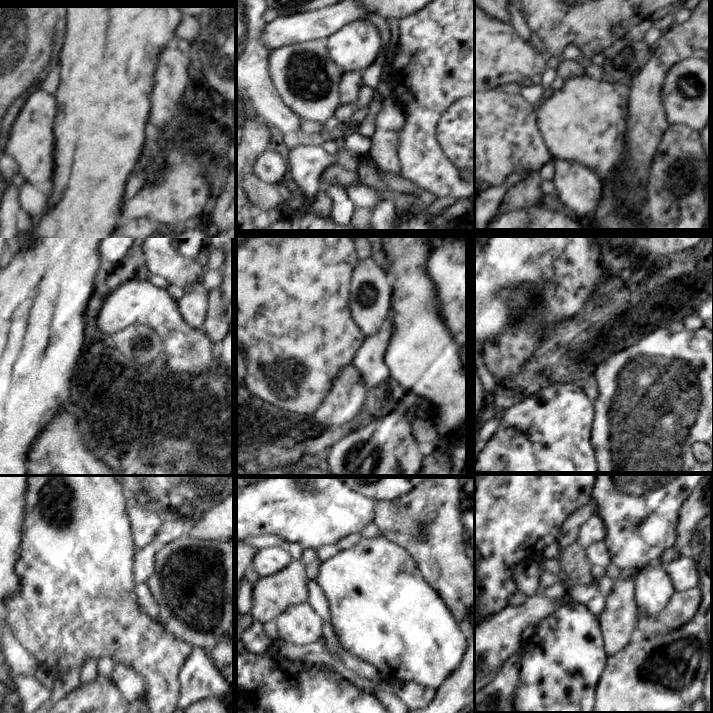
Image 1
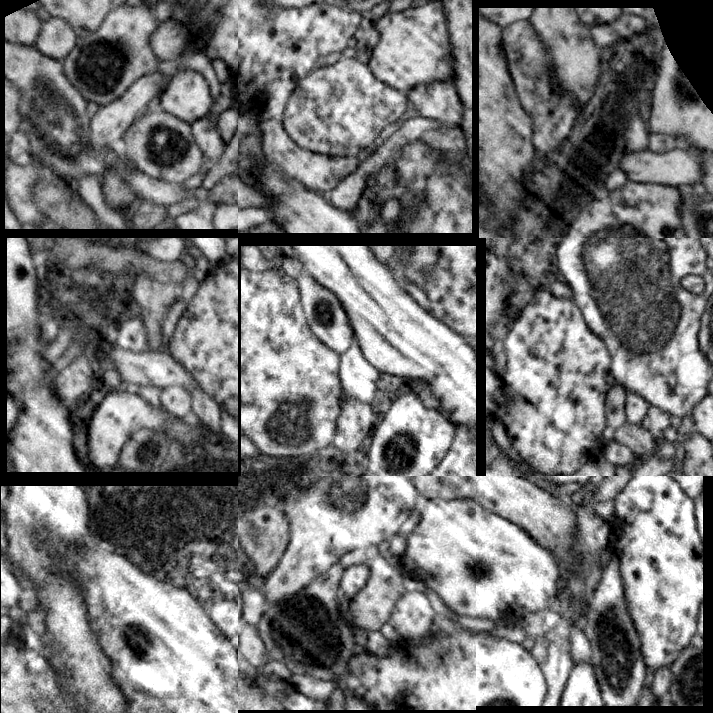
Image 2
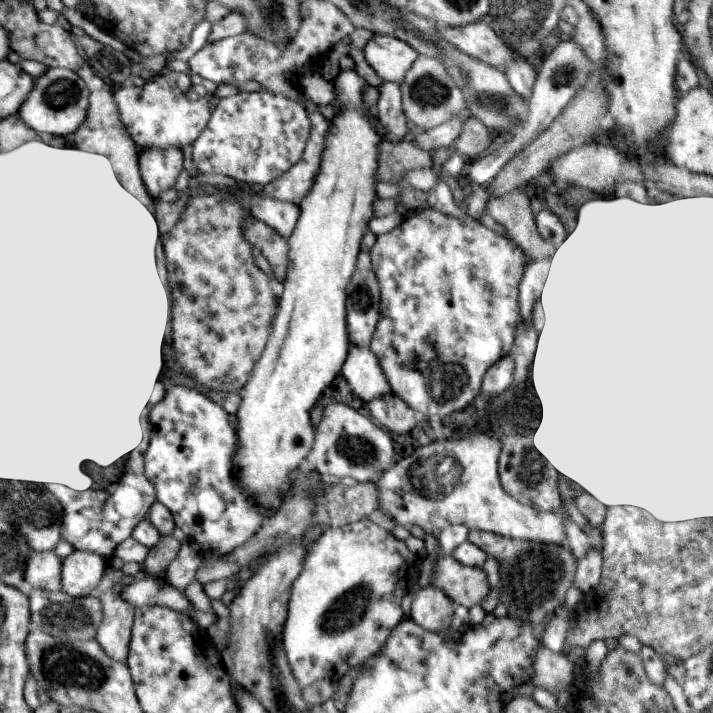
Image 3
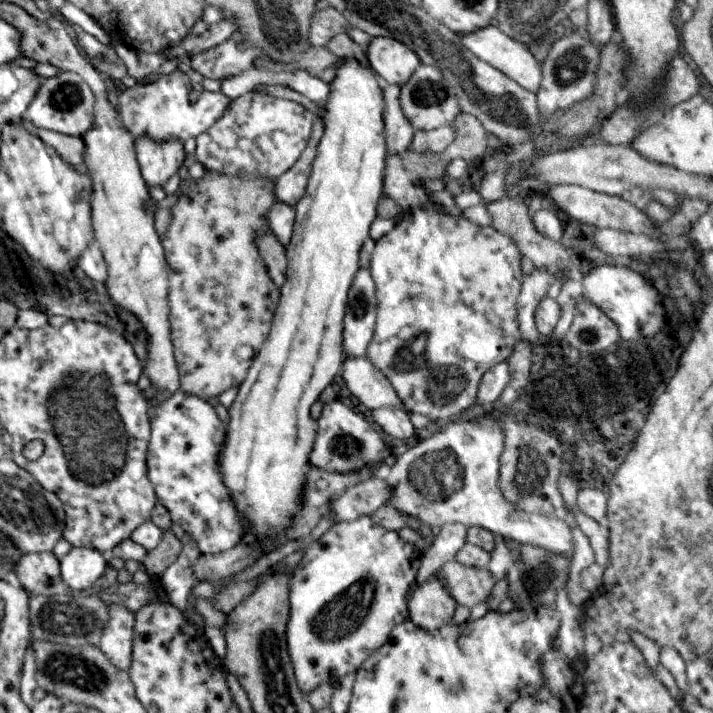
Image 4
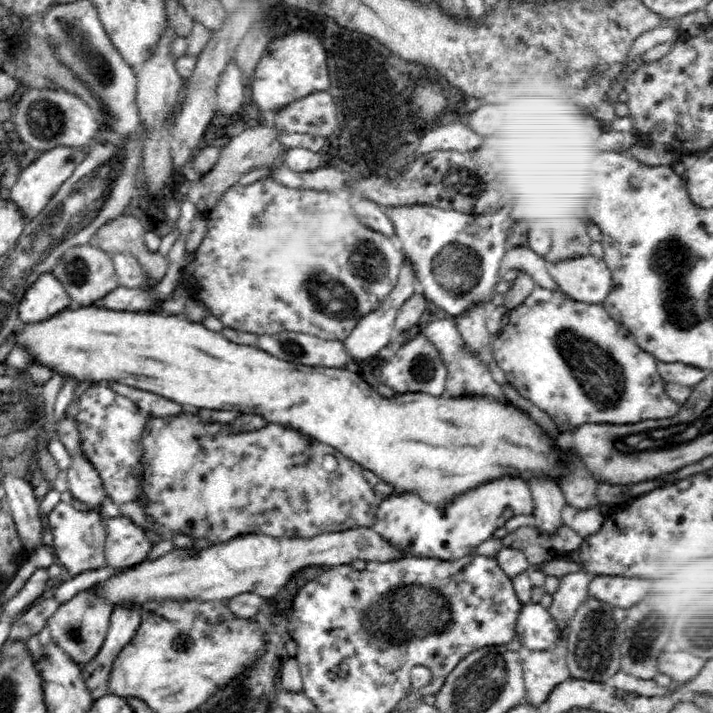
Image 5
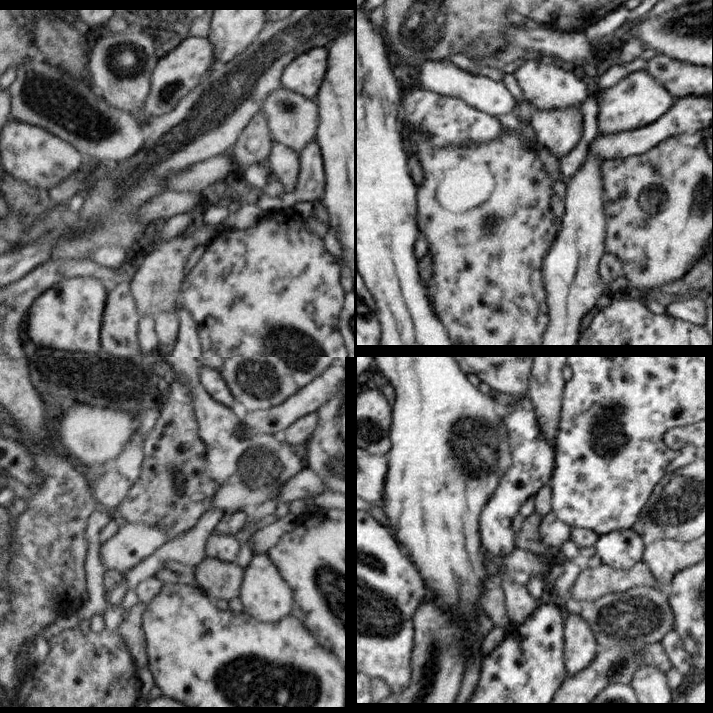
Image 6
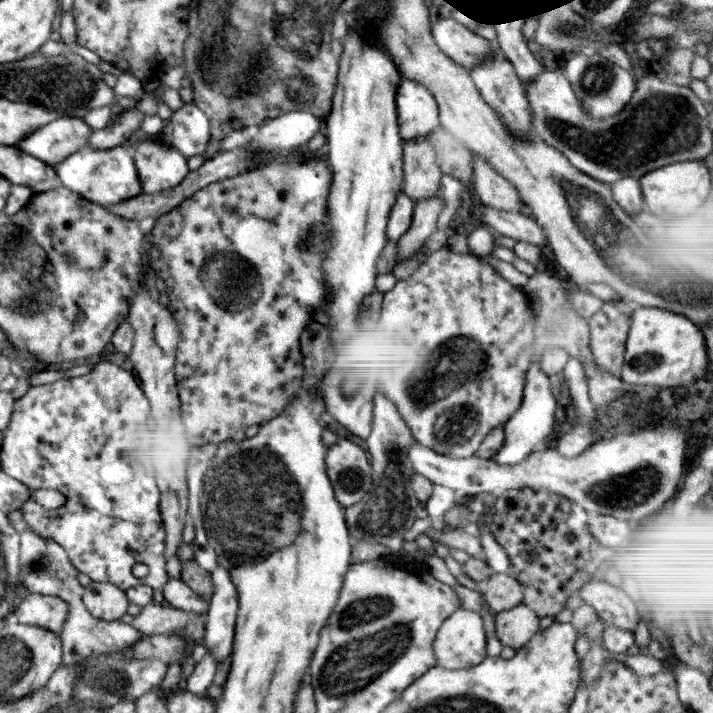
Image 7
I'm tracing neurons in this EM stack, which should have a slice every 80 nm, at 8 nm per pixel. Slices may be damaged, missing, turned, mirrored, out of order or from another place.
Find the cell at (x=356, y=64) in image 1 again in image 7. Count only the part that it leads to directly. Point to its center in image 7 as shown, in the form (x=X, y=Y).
(x=417, y=109)

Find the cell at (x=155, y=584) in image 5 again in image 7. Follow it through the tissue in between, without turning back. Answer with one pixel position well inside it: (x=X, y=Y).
(x=157, y=333)

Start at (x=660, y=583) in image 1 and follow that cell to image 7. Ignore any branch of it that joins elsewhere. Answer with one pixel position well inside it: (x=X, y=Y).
(x=106, y=602)

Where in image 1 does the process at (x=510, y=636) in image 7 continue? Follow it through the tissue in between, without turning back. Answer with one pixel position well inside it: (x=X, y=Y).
(x=273, y=593)

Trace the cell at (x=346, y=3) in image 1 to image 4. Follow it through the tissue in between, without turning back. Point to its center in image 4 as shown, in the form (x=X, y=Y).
(x=491, y=44)

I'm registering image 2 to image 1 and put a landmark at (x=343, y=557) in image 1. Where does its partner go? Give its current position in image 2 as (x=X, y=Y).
(x=418, y=538)

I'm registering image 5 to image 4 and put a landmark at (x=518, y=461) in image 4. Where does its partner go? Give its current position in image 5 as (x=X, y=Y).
(x=446, y=189)

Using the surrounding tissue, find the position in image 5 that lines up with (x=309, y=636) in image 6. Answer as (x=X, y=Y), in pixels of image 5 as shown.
(x=624, y=321)

